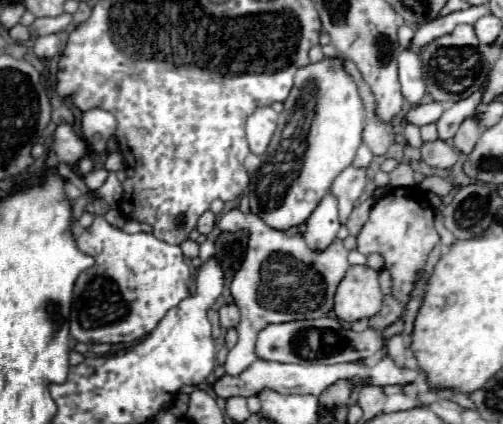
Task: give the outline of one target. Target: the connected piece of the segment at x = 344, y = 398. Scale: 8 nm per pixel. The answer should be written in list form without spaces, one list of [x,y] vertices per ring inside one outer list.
[[[339,380],[339,384],[331,384],[331,388],[327,388],[327,392],[321,392],[317,396],[319,404],[323,404],[323,408],[341,408],[347,406],[351,400],[351,384],[347,384],[347,380]]]

